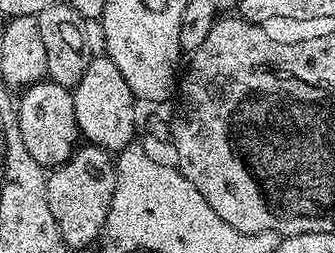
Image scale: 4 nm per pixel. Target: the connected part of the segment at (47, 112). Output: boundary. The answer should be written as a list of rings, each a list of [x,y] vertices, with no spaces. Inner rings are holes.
[[[51,81],[36,83],[23,92],[18,99],[18,114],[20,117],[20,132],[22,141],[38,161],[38,165],[45,169],[55,169],[61,163],[78,150],[78,142],[81,138],[80,130],[74,117],[74,97],[67,87]]]

